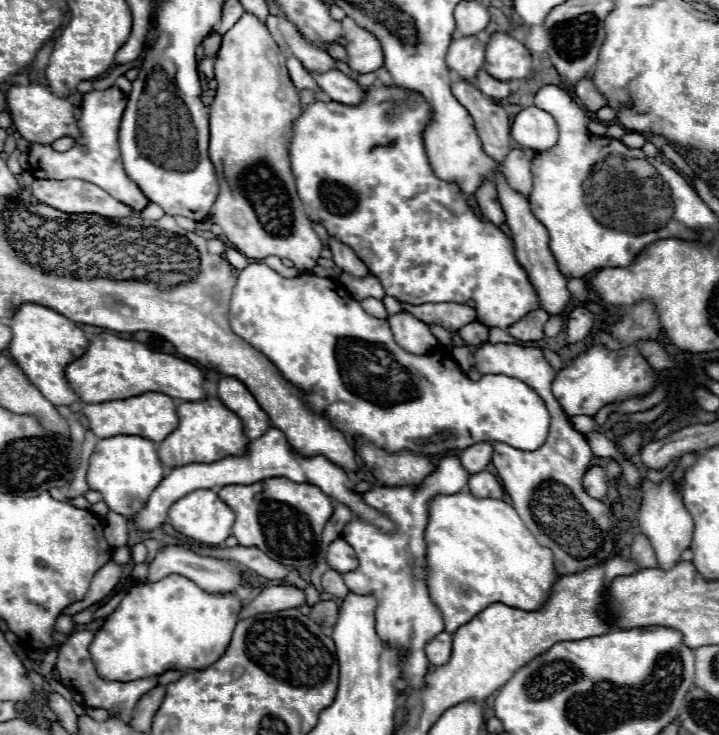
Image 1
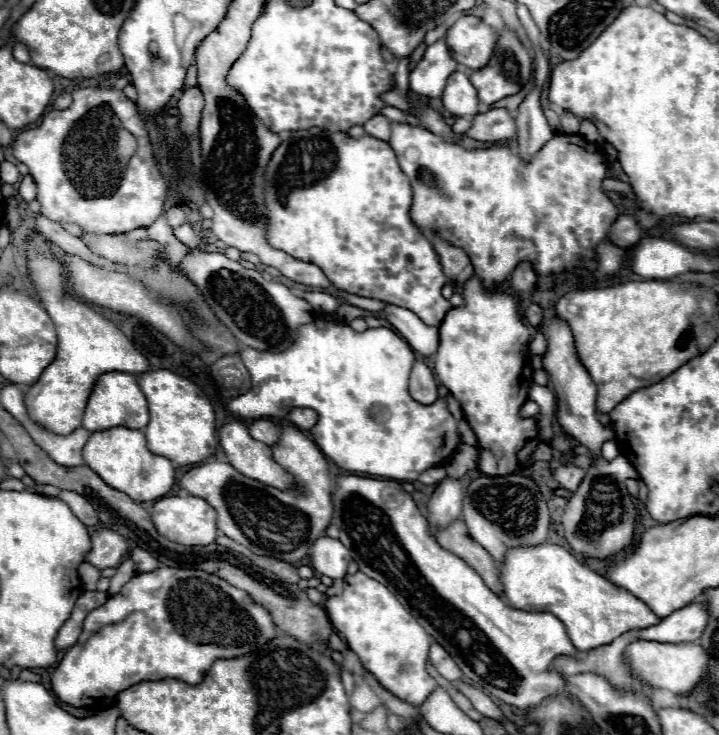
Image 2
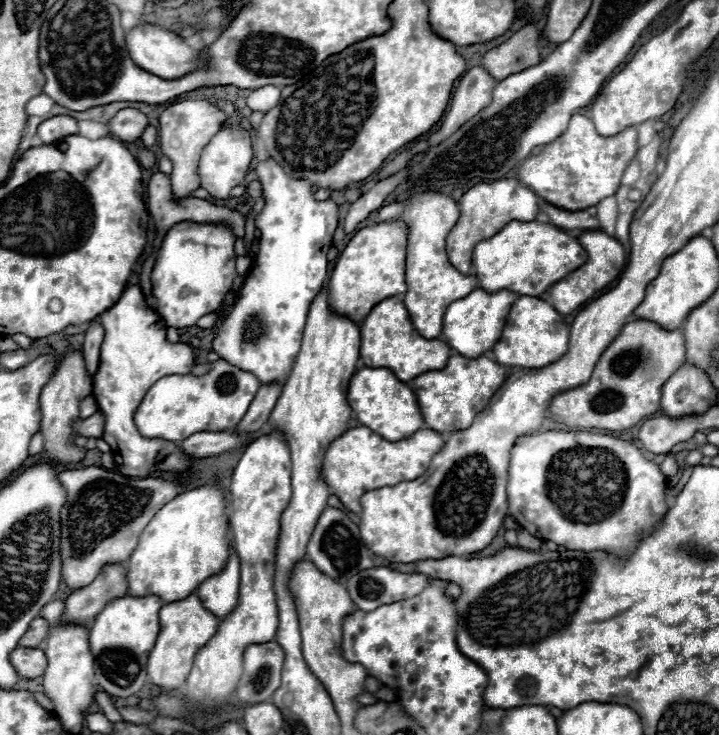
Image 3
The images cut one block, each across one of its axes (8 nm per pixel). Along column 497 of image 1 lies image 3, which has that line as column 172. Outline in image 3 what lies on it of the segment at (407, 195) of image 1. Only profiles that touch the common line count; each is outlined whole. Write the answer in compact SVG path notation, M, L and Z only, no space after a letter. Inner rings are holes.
M178 222L174 224L168 234L162 240L162 246L158 250L154 268L152 268L152 294L156 296L156 310L164 318L166 326L172 328L186 328L194 326L198 318L210 312L218 312L224 300L224 294L234 288L236 272L236 252L234 252L236 236L226 224L198 224L198 222Z

